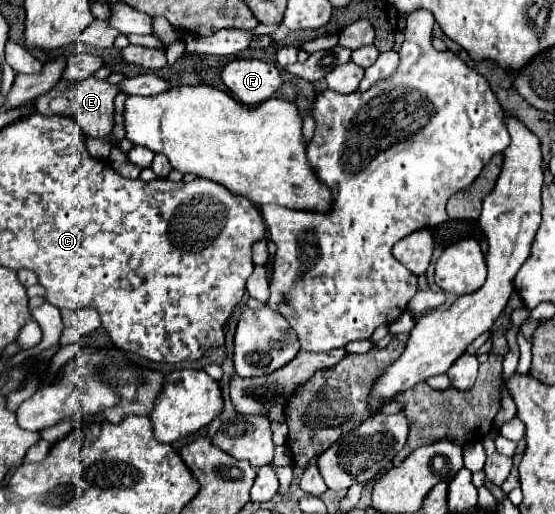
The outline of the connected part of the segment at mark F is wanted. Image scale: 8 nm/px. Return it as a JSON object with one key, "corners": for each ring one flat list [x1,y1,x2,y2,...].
{"corners":[[233,60,221,72,223,84,247,106,257,106,271,98,283,84,277,66,263,60]]}

